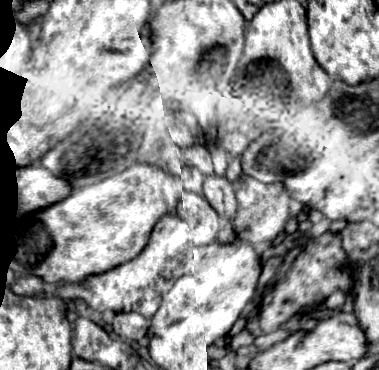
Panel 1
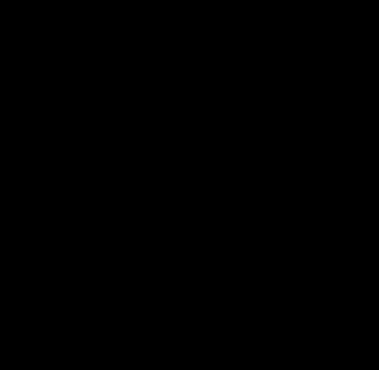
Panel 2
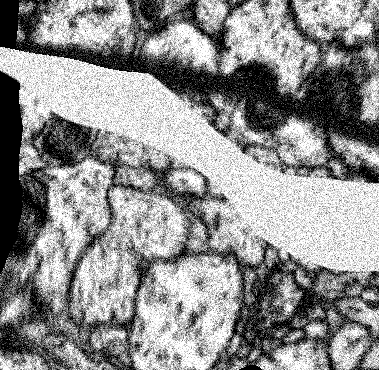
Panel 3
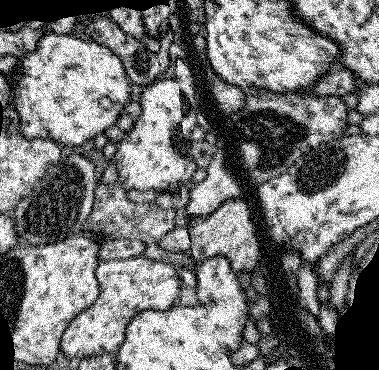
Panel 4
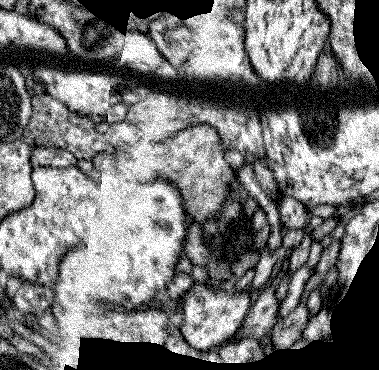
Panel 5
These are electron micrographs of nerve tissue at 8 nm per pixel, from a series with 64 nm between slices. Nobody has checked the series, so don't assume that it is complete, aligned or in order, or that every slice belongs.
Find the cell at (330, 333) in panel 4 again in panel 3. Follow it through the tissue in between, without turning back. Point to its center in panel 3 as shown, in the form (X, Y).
(372, 297)

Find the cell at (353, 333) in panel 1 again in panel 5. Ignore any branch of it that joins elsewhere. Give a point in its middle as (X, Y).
(207, 318)

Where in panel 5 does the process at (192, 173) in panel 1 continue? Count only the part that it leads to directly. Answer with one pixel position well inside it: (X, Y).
(42, 156)

